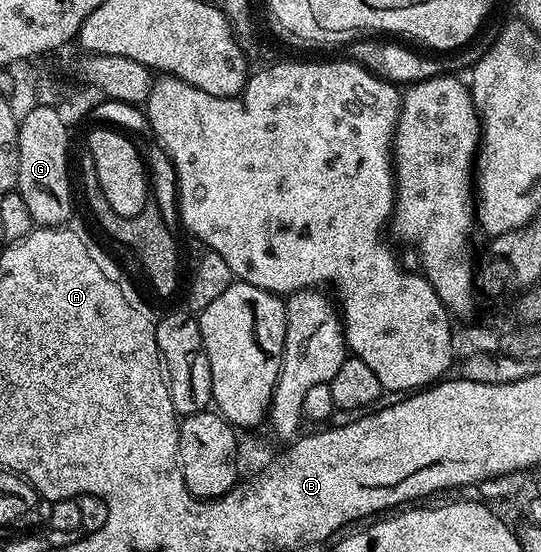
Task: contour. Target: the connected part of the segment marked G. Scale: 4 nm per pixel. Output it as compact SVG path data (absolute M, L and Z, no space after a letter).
M32 105L28 112L23 112L19 120L18 133L18 181L16 190L22 193L22 201L30 209L33 224L42 227L62 227L72 215L72 183L68 180L68 133L70 127L62 123L56 107Z

